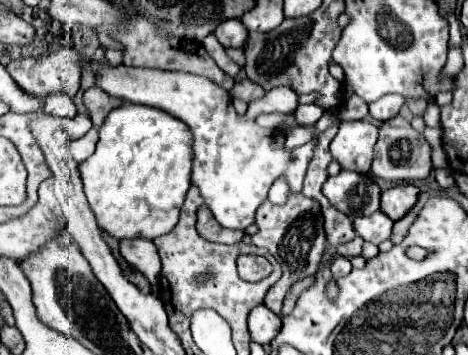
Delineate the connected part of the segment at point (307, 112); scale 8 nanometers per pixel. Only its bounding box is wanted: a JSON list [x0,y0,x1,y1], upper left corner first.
[295,104,323,126]

